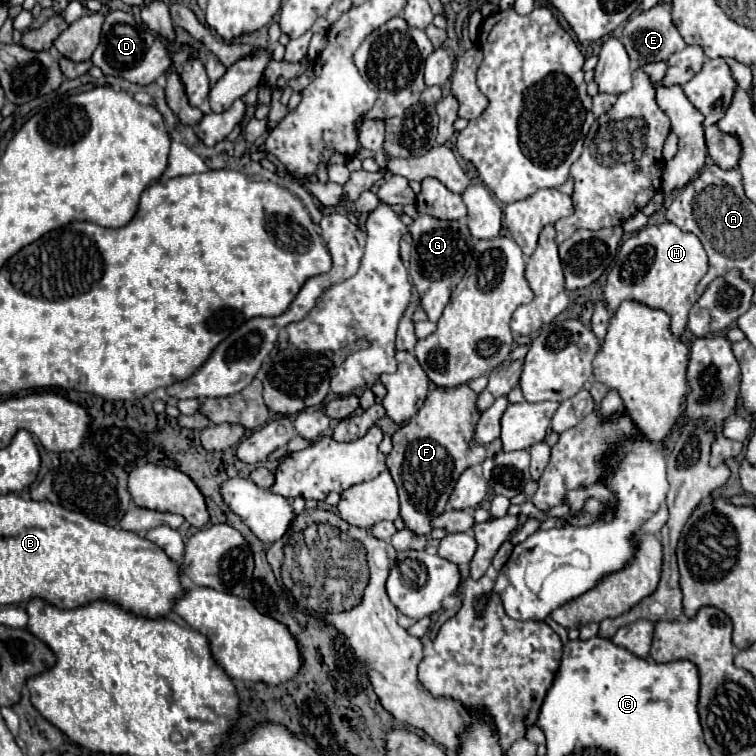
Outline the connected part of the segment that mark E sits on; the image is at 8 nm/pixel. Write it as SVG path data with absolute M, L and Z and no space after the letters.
M654 5L652 9L640 11L640 13L636 13L634 17L630 17L630 19L626 21L626 25L624 25L624 31L622 31L620 41L622 41L628 57L630 57L632 61L638 61L640 65L666 61L672 53L682 51L682 49L686 47L682 35L678 33L676 25L672 23L670 9L664 7L664 5Z

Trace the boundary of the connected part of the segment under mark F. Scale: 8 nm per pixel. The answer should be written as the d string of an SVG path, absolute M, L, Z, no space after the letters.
M460 385L448 391L438 387L428 393L416 417L412 417L408 425L402 425L392 437L394 449L386 457L386 465L398 487L400 517L416 535L432 533L430 519L444 511L462 471L472 465L484 463L488 449L490 457L500 451L500 439L492 441L490 445L476 445L472 441L472 429L480 417L474 405L476 393L468 385Z

